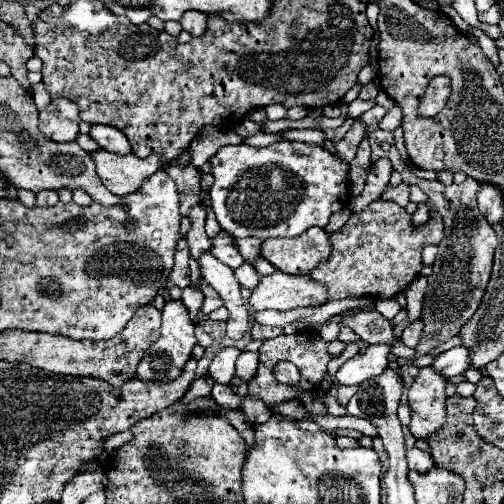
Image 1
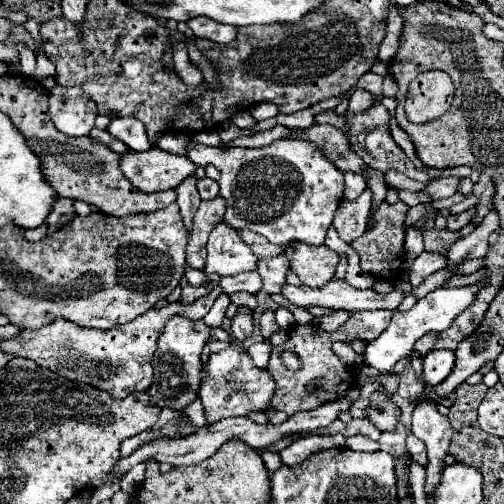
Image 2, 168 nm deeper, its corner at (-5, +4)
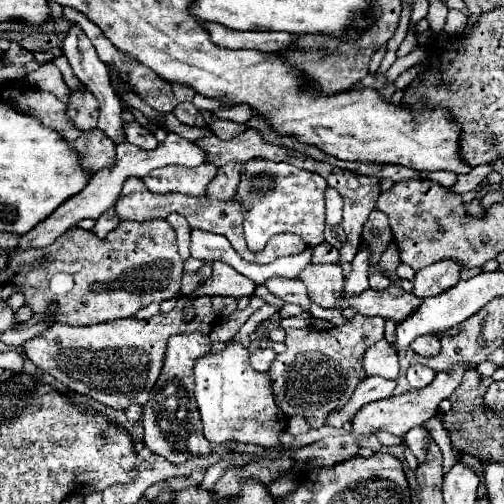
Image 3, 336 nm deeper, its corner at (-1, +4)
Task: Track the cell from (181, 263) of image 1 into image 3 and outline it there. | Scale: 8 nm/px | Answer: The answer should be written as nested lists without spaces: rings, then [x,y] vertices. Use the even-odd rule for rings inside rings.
[[[229,163],[225,167],[221,167],[215,175],[215,179],[209,183],[209,189],[205,193],[205,197],[209,199],[219,199],[219,201],[229,201],[235,195],[235,187],[239,183],[239,173],[241,173],[243,165],[239,163]]]

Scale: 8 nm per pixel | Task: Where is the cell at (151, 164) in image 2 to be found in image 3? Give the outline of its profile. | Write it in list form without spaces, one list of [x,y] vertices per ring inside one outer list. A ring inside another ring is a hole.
[[[203,163],[195,169],[179,167],[179,165],[165,165],[161,169],[153,169],[141,181],[153,193],[185,193],[193,197],[205,195],[209,181],[215,177],[217,167],[211,163]]]

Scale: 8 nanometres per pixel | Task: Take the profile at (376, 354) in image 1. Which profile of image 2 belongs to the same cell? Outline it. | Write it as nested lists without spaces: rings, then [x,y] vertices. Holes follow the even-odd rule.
[[[473,283],[473,285],[463,285],[463,287],[439,287],[431,293],[427,293],[425,297],[421,297],[409,311],[405,311],[405,313],[393,311],[393,319],[391,319],[389,327],[375,341],[367,343],[367,351],[363,355],[365,363],[375,367],[379,373],[389,373],[399,359],[413,355],[415,343],[419,337],[423,337],[425,333],[431,333],[431,331],[439,333],[439,331],[447,329],[475,301],[475,297],[481,289],[483,289],[483,283]]]

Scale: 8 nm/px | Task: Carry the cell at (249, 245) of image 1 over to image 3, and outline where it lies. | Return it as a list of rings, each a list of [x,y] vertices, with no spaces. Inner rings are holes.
[[[271,277],[269,281],[265,281],[265,287],[281,297],[285,303],[297,303],[301,305],[305,311],[309,311],[309,295],[307,295],[307,289],[305,285],[299,281],[299,279],[287,279],[287,277]]]

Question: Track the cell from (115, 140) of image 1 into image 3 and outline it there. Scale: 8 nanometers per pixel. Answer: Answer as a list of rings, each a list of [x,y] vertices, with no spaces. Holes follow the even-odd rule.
[[[131,121],[123,125],[123,133],[125,133],[125,141],[141,147],[141,149],[155,149],[157,147],[157,139],[153,133],[149,133],[145,127],[141,127],[139,123]]]

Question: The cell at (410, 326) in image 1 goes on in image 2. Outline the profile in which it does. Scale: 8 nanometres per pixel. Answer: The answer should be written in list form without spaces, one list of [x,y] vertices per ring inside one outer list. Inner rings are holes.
[[[427,333],[425,337],[421,337],[421,339],[417,341],[415,349],[419,351],[419,355],[421,355],[421,357],[425,357],[425,355],[427,355],[427,353],[433,349],[435,341],[437,341],[437,333]]]

